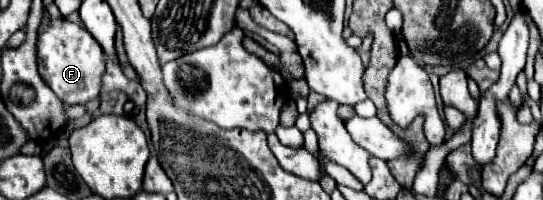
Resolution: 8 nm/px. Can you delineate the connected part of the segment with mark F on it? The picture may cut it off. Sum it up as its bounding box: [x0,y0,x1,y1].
[36,16,106,104]

